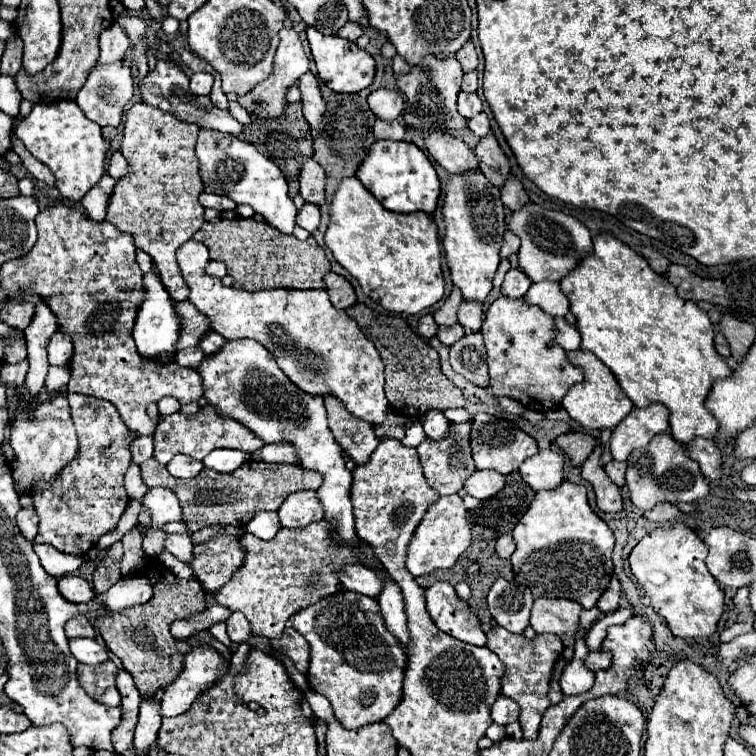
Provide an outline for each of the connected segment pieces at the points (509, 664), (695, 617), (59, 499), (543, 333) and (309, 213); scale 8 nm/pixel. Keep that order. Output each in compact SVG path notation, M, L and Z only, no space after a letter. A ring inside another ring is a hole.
M491 626L487 632L487 644L491 652L499 656L499 660L505 666L505 674L501 678L501 694L507 698L513 698L519 704L519 724L523 730L523 738L537 738L539 734L539 724L543 718L543 712L551 706L547 690L549 690L549 680L555 662L561 658L563 644L555 634L539 634L533 640L527 640L521 634L513 634L505 630L503 626Z
M673 522L669 526L659 526L651 530L647 536L643 536L637 542L637 546L629 554L629 568L643 586L645 594L649 596L653 610L665 618L671 632L679 638L709 638L717 630L717 622L723 614L723 604L725 604L723 590L707 570L705 556L707 556L707 544L695 530L691 530L683 522Z
M67 394L69 406L71 406L71 418L77 428L79 436L79 452L75 460L67 466L67 470L61 472L61 476L53 484L37 484L33 490L33 506L39 516L39 534L35 542L47 542L55 546L59 552L65 554L77 554L83 556L89 548L93 548L99 538L107 532L113 532L129 498L123 488L123 474L131 462L131 450L129 444L133 440L129 428L121 420L117 408L107 402L107 400L97 400L91 396L81 396L81 394Z
M499 296L489 306L481 332L485 336L491 392L495 396L509 396L525 408L547 412L559 408L569 386L583 380L581 370L571 366L565 350L553 342L553 318L539 310L539 306L527 306L523 300Z
M305 202L303 208L297 212L297 224L309 232L313 232L319 226L319 208L315 204Z

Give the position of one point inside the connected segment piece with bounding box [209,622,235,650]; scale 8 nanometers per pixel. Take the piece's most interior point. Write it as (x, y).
(218, 630)

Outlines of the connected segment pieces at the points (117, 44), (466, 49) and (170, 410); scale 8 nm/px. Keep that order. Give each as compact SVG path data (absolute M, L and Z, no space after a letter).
M113 24L107 30L103 30L101 40L99 40L99 46L101 46L101 56L97 60L99 64L121 62L129 54L129 40L127 40L125 32L117 24Z
M467 40L467 42L461 46L461 50L457 50L455 58L461 62L461 66L463 66L465 72L475 70L475 68L477 68L477 52L475 52L473 40Z
M161 398L161 402L159 402L157 406L159 406L159 412L161 412L163 416L175 414L175 412L179 412L179 408L181 408L181 404L179 404L175 398Z

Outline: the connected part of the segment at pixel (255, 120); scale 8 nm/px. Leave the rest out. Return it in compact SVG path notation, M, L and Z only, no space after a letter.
M299 102L289 104L287 110L285 110L285 114L283 114L283 118L277 118L277 120L265 120L265 118L259 118L259 116L251 114L251 124L243 128L243 132L239 134L239 138L255 144L255 148L261 154L265 154L267 158L271 158L281 168L281 172L285 174L287 184L289 184L289 196L293 198L299 192L299 180L297 178L299 178L301 164L303 164L303 160L307 160L309 156L313 156L311 126L303 118L301 104Z

